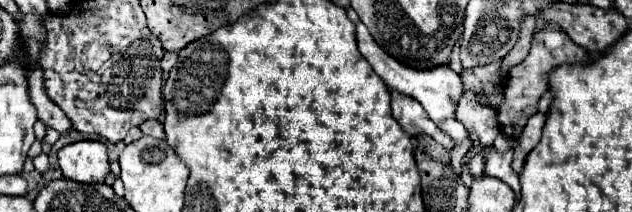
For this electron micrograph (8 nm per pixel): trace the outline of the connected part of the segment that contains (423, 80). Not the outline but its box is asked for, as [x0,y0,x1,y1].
[357,22,469,146]

